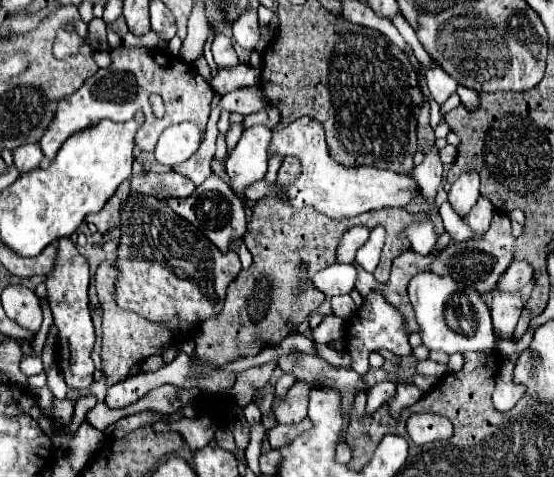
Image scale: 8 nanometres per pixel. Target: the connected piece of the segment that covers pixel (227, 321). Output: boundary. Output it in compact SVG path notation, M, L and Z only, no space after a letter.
M266 196L264 200L258 200L252 208L248 232L244 234L244 242L254 262L248 270L240 270L238 278L228 286L224 310L218 316L208 318L196 332L196 356L202 362L214 364L218 370L226 362L258 354L266 342L278 344L282 338L290 336L288 322L298 326L326 298L310 284L312 278L308 278L306 288L298 288L298 266L306 264L308 276L314 276L318 270L334 264L336 246L342 234L352 226L366 226L370 230L378 224L384 226L386 242L380 258L380 284L386 284L392 260L410 248L400 232L404 232L412 220L416 218L408 212L370 212L352 220L328 220L328 216L320 216L314 208L294 210L284 196Z

